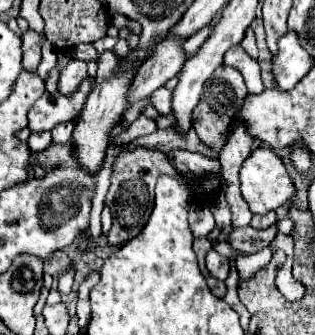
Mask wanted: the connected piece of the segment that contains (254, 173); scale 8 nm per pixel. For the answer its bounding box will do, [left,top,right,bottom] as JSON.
[239,149,295,215]

